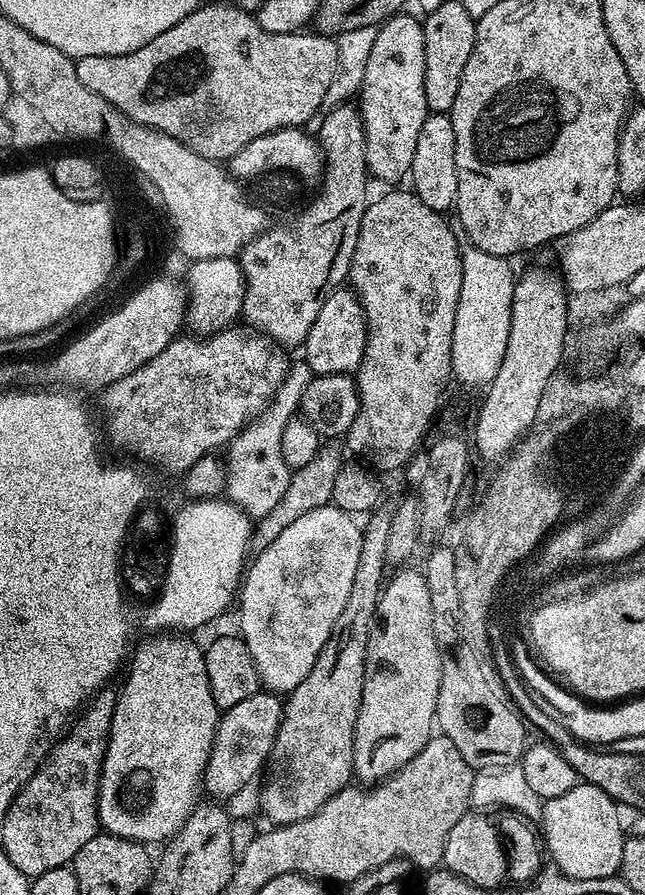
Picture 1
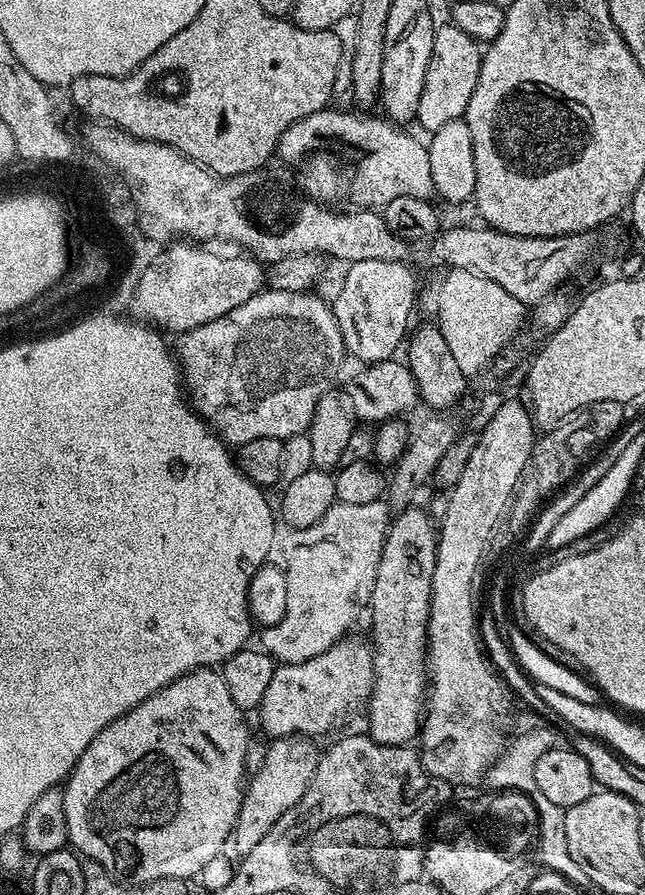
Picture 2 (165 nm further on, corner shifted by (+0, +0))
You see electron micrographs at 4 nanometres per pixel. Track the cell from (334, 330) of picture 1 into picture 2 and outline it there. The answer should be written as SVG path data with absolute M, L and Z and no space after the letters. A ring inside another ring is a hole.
M354 262L348 264L348 273L336 292L336 301L330 307L338 322L338 330L342 330L344 350L349 357L357 356L365 365L377 364L379 360L391 360L396 351L401 351L406 337L409 335L408 319L412 316L412 307L416 304L416 276L408 264L398 262Z

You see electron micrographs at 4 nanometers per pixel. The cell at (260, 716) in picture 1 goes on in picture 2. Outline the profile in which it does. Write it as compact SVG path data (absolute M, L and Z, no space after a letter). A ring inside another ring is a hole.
M349 634L338 641L330 650L318 654L318 658L306 658L306 662L297 664L280 664L270 678L270 686L266 686L266 694L262 694L262 702L258 709L260 724L264 727L263 735L268 738L277 736L299 736L301 734L313 738L321 738L332 732L351 712L365 707L372 694L374 678L374 649L367 639L359 640L356 634Z

